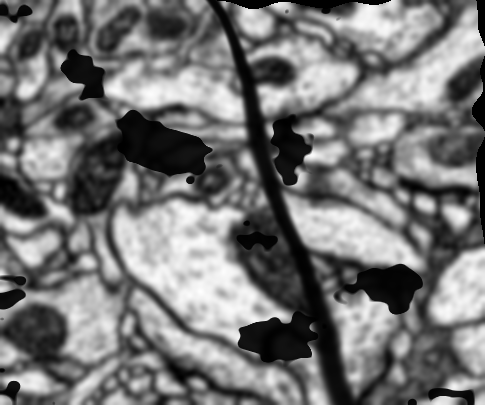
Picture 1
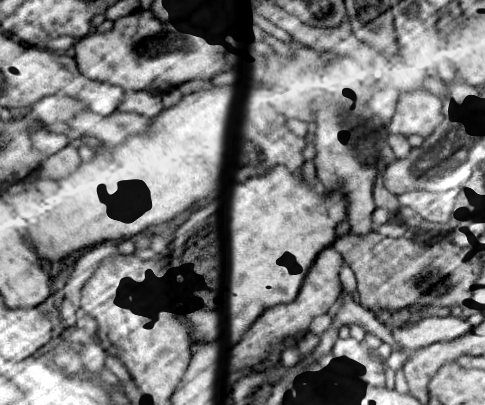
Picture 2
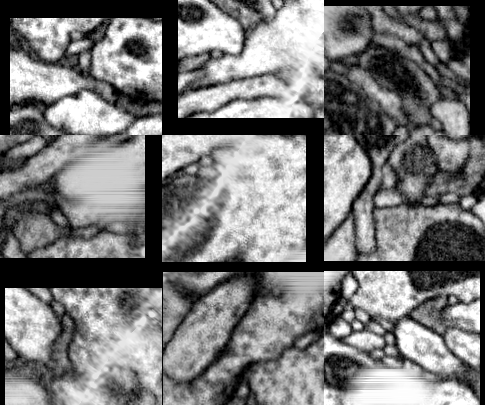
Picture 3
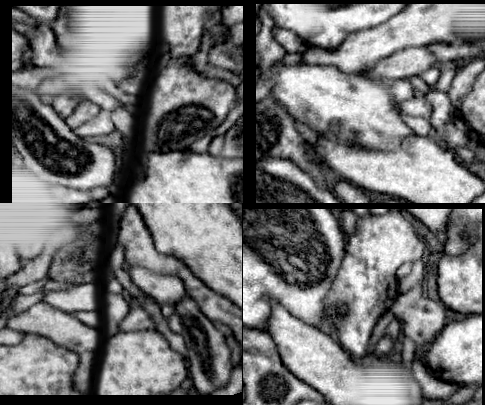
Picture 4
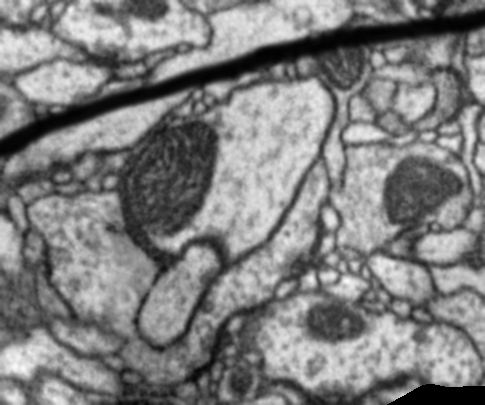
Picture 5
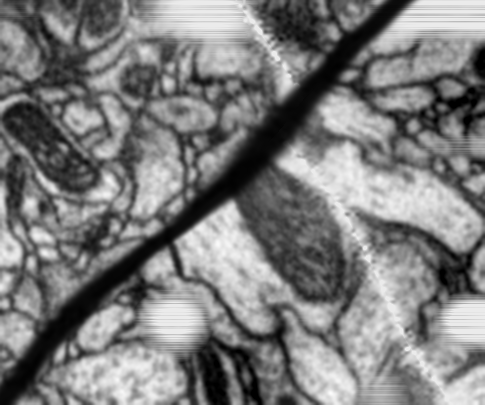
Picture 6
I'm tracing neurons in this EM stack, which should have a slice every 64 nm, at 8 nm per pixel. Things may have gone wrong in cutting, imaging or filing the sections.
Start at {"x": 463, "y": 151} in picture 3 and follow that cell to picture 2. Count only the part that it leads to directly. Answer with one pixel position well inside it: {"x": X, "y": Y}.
{"x": 439, "y": 208}

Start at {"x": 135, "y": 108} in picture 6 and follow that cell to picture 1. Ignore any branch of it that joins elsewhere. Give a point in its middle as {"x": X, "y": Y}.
{"x": 80, "y": 112}

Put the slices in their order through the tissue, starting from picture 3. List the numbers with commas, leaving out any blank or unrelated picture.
3, 5, 1, 2, 6, 4

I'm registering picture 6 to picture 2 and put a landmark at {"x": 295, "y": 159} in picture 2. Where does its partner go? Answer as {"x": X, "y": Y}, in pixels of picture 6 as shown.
{"x": 206, "y": 173}

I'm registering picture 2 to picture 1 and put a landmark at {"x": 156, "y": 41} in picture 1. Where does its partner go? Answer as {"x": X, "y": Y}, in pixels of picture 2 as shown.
{"x": 264, "y": 13}

